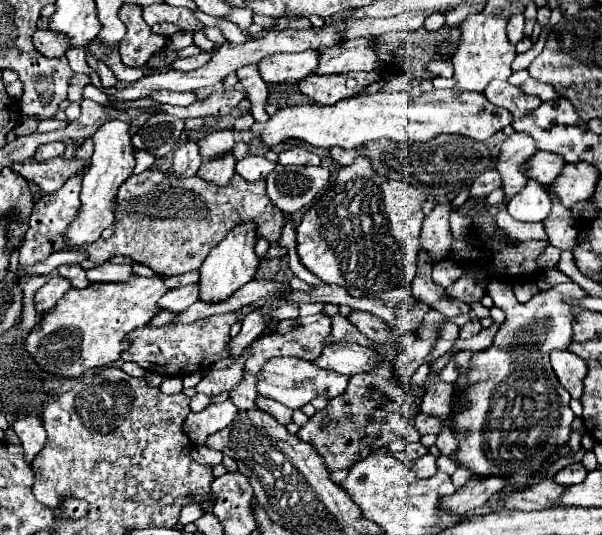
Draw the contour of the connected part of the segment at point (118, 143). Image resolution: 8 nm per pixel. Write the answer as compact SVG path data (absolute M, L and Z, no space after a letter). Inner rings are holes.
M107 121L95 135L95 153L91 157L89 169L83 175L83 189L81 189L81 207L69 225L69 229L63 233L65 237L65 249L81 247L97 241L103 233L103 229L113 225L115 217L115 197L121 183L131 175L135 167L135 157L131 149L131 137L129 137L129 123L123 121Z

